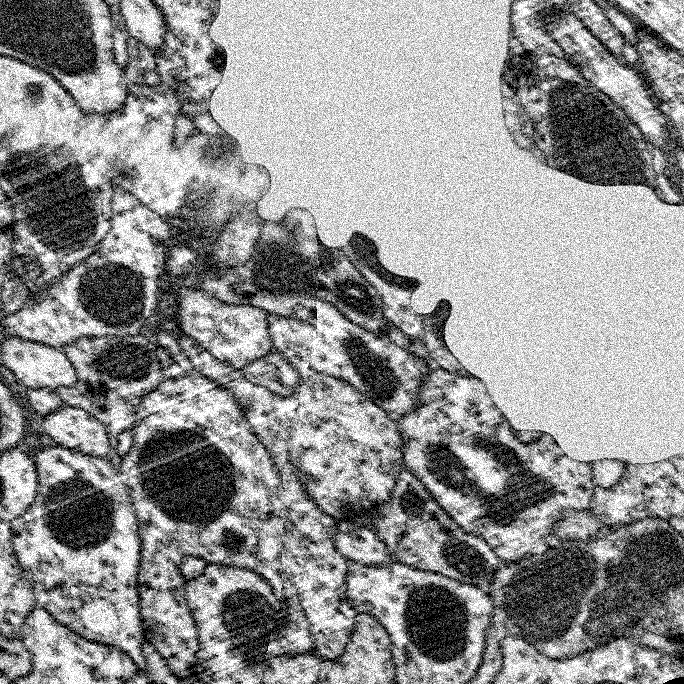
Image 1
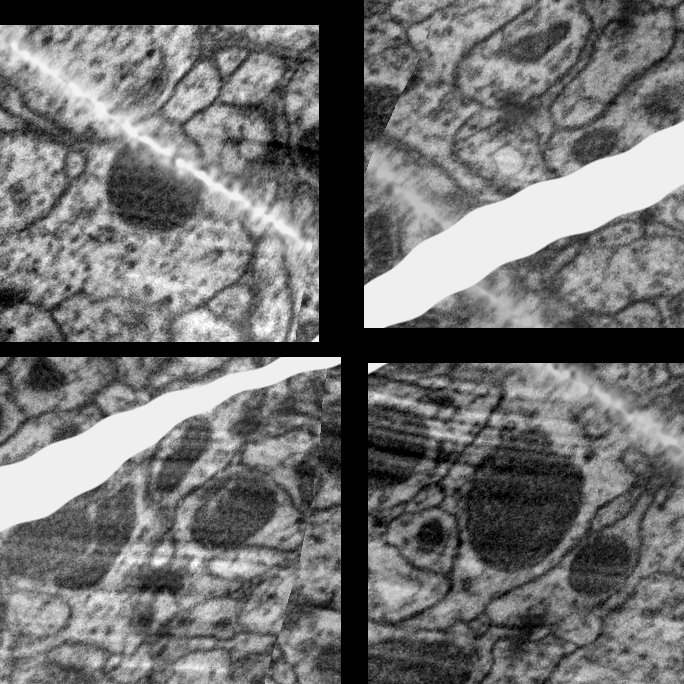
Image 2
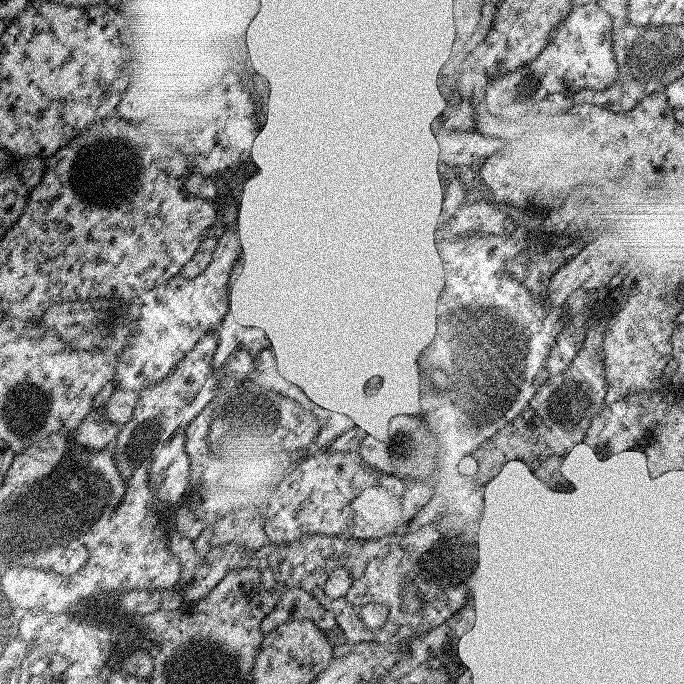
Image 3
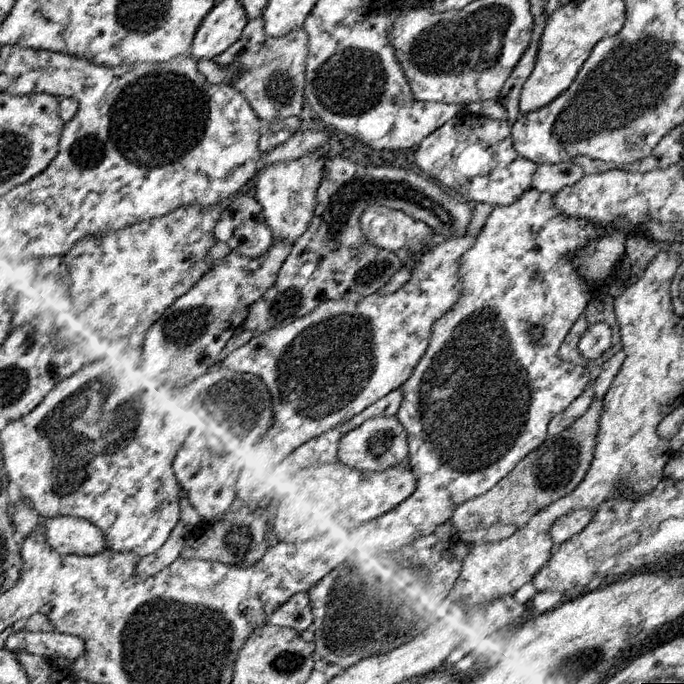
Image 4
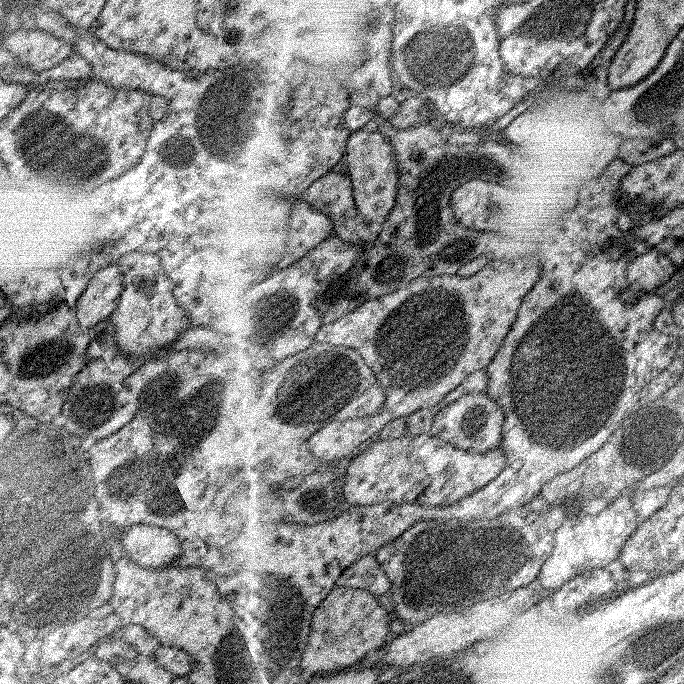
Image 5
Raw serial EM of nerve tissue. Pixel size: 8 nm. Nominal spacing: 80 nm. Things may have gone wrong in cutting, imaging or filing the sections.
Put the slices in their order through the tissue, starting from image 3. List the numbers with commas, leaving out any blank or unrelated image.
3, 2, 5, 4, 1

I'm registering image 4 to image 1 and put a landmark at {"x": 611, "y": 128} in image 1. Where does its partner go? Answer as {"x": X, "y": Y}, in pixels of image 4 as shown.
{"x": 398, "y": 630}

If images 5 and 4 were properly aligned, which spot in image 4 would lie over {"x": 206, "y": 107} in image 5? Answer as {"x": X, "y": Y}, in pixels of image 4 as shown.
{"x": 114, "y": 108}

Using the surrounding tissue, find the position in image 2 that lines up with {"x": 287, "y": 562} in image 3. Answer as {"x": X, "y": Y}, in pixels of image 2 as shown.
{"x": 244, "y": 658}

